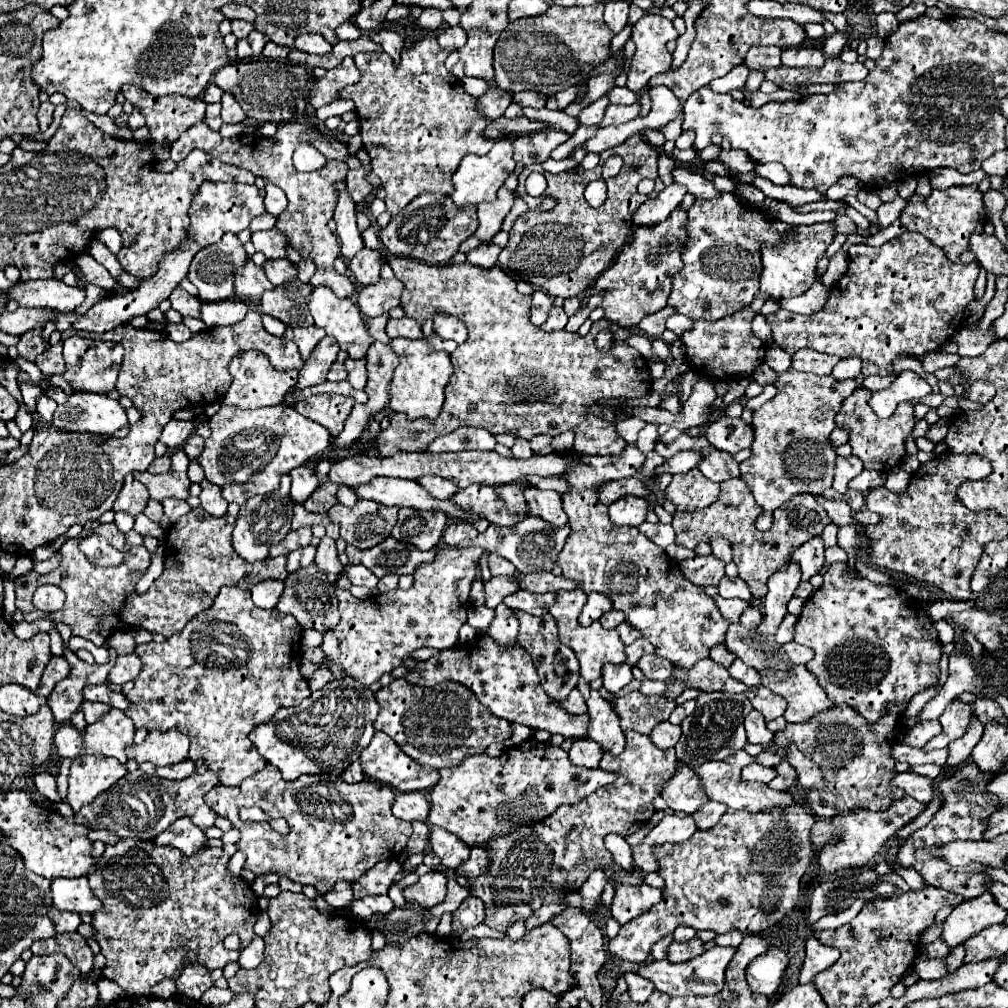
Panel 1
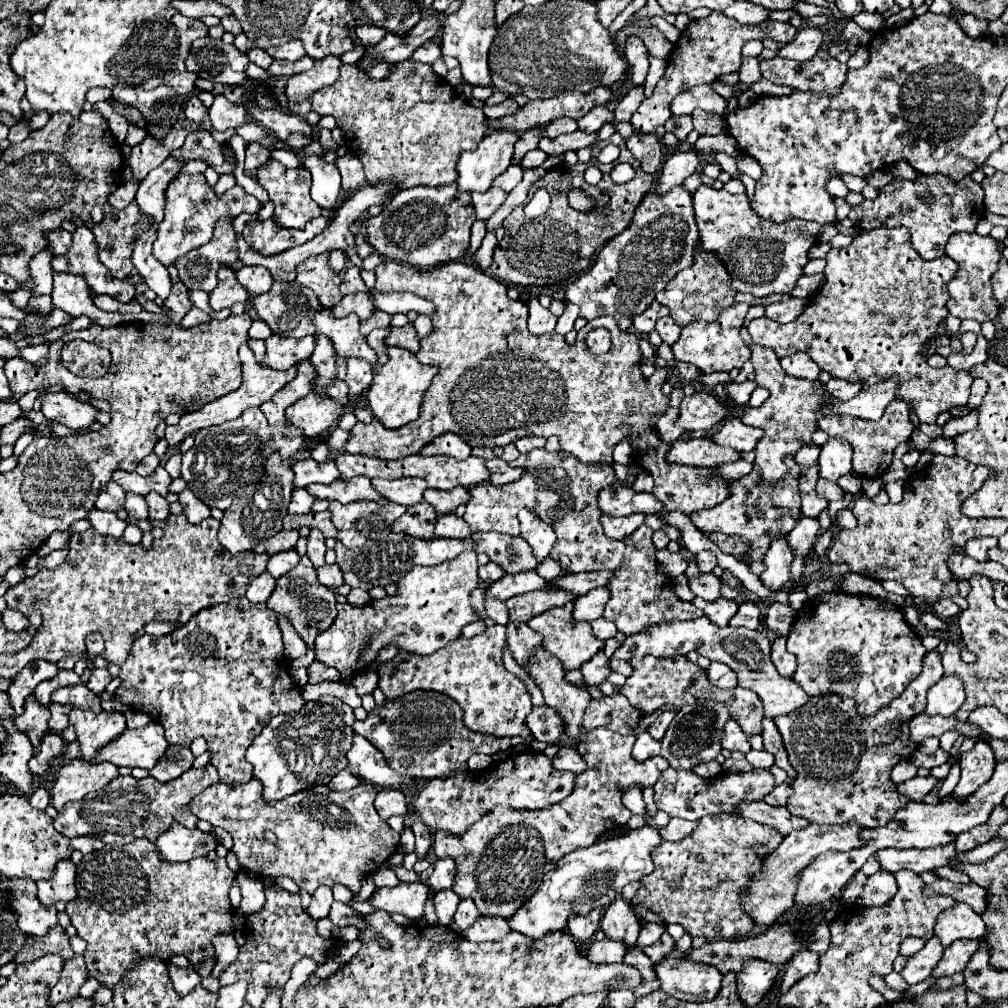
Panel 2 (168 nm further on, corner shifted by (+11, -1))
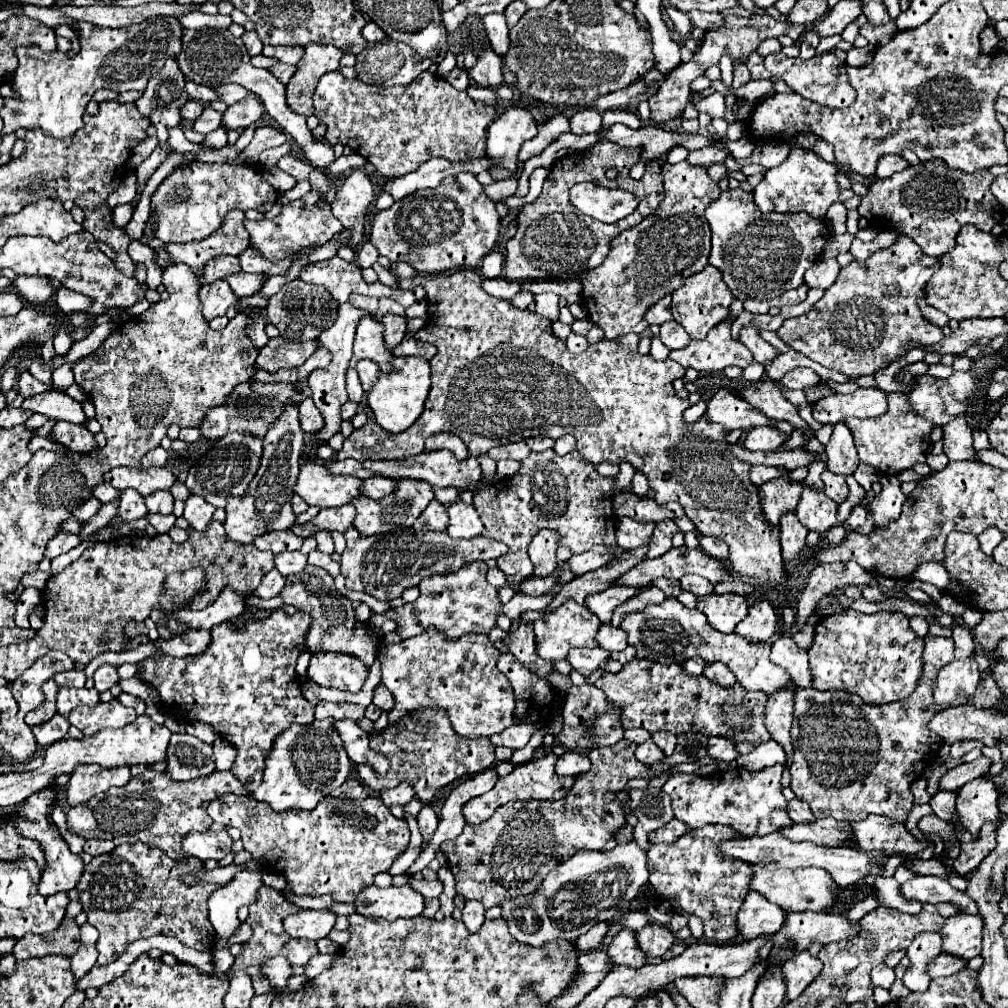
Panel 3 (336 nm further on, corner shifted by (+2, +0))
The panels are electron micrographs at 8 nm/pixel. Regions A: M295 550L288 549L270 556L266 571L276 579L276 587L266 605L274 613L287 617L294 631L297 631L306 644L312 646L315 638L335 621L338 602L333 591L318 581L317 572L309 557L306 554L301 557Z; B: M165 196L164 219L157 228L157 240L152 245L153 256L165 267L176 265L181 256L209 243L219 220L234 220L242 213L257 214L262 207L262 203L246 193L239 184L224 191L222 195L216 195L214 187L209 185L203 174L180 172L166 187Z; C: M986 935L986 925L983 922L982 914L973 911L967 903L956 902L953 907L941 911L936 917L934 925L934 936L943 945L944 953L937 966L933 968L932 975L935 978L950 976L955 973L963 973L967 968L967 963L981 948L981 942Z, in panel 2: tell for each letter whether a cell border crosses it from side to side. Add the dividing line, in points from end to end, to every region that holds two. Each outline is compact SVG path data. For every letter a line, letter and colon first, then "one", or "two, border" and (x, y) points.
A: two, border (301, 557), (296, 565), (276, 580)
B: one
C: two, border (982, 939), (980, 937), (961, 938), (951, 942), (944, 948)

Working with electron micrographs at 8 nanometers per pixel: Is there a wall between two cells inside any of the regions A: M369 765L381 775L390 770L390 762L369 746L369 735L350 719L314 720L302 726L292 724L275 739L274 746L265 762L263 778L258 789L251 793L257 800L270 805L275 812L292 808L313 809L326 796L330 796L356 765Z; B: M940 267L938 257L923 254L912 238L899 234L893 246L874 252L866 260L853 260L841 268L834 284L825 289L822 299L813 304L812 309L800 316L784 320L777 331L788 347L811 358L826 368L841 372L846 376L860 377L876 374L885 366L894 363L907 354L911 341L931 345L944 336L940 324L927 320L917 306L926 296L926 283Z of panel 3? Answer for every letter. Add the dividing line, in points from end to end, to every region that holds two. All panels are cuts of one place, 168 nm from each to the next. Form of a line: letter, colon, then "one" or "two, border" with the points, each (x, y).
A: two, border (334, 720), (331, 727), (339, 735), (343, 750), (354, 765)
B: one

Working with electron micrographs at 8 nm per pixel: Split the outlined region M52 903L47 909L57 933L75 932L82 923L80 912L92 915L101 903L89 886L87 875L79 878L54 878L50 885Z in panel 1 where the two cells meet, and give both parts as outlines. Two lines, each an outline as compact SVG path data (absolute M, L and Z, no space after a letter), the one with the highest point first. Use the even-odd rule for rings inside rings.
M87 875L79 878L54 878L50 885L54 908L61 911L84 912L92 915L101 903L89 886Z
M53 905L47 909L48 918L52 920L53 926L57 933L63 932L75 932L78 929L78 925L82 923L79 913L61 911L54 908Z

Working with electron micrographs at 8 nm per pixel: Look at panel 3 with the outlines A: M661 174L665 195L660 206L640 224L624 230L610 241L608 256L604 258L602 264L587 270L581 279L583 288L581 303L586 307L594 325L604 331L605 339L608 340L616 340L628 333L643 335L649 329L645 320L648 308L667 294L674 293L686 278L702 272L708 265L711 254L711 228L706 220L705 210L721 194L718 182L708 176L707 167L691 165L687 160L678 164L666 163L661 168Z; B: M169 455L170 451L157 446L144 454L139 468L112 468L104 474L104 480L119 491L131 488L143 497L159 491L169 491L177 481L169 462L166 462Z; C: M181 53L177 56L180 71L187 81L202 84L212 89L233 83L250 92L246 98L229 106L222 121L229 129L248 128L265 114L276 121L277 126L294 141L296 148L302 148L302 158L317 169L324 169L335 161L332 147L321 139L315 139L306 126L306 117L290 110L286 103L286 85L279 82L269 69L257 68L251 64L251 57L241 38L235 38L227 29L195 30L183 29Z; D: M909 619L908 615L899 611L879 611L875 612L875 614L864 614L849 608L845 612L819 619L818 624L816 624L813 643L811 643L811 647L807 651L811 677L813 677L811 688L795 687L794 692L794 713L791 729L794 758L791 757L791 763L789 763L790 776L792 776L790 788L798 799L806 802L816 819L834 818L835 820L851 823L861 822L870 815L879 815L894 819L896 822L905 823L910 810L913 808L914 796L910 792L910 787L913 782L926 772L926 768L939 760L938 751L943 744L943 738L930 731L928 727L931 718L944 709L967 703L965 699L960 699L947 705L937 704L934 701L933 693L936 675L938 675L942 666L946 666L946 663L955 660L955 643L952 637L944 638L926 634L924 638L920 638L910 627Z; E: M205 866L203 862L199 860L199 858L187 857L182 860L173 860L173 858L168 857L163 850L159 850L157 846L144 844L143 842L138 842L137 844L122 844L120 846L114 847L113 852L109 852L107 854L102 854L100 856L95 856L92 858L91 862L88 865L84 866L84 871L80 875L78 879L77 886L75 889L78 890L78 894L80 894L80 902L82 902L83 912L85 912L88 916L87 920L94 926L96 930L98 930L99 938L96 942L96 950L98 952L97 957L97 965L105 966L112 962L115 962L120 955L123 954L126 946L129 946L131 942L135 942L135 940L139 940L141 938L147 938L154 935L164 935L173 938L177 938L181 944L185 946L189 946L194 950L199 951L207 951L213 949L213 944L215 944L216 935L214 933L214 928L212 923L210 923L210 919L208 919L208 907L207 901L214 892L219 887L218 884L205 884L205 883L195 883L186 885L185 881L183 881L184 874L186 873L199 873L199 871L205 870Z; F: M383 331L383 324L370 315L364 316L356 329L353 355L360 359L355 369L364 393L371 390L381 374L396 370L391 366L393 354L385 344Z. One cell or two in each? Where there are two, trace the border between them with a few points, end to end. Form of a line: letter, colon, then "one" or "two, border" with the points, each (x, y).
A: one
B: two, border (141, 464), (143, 467), (168, 466)
C: two, border (251, 93), (262, 102), (266, 113)
D: two, border (923, 638), (921, 675), (915, 688), (902, 699), (870, 704), (850, 691), (811, 687)
E: one
F: two, border (360, 359), (366, 358), (373, 361), (378, 367), (380, 374)

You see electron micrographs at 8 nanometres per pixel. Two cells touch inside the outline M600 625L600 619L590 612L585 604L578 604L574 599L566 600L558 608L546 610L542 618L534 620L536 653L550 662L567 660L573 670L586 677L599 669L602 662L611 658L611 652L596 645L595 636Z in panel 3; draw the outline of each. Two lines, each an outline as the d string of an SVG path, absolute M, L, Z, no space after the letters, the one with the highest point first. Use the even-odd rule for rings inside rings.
M574 599L566 600L558 608L546 610L542 618L534 620L536 653L544 660L555 662L566 660L571 649L595 648L597 647L595 636L600 625L600 619L590 612L585 604L578 604Z
M602 647L574 648L569 650L566 660L573 670L586 677L599 669L601 663L608 660L608 658L611 658L611 652L607 652Z

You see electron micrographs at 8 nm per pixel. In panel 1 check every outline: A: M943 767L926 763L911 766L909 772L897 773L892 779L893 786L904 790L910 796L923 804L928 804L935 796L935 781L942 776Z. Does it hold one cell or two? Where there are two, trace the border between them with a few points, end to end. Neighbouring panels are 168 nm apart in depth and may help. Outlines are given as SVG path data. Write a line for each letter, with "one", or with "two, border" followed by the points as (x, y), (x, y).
A: two, border (910, 771), (929, 777), (934, 782)

